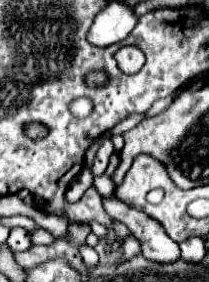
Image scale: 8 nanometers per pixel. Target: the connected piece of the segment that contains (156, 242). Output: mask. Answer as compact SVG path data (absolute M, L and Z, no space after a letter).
M102 199L102 204L112 219L122 221L140 241L142 255L146 259L156 263L172 263L180 257L178 243L164 233L164 227L158 221L152 221L152 217L140 213L140 209L128 207L118 199Z

